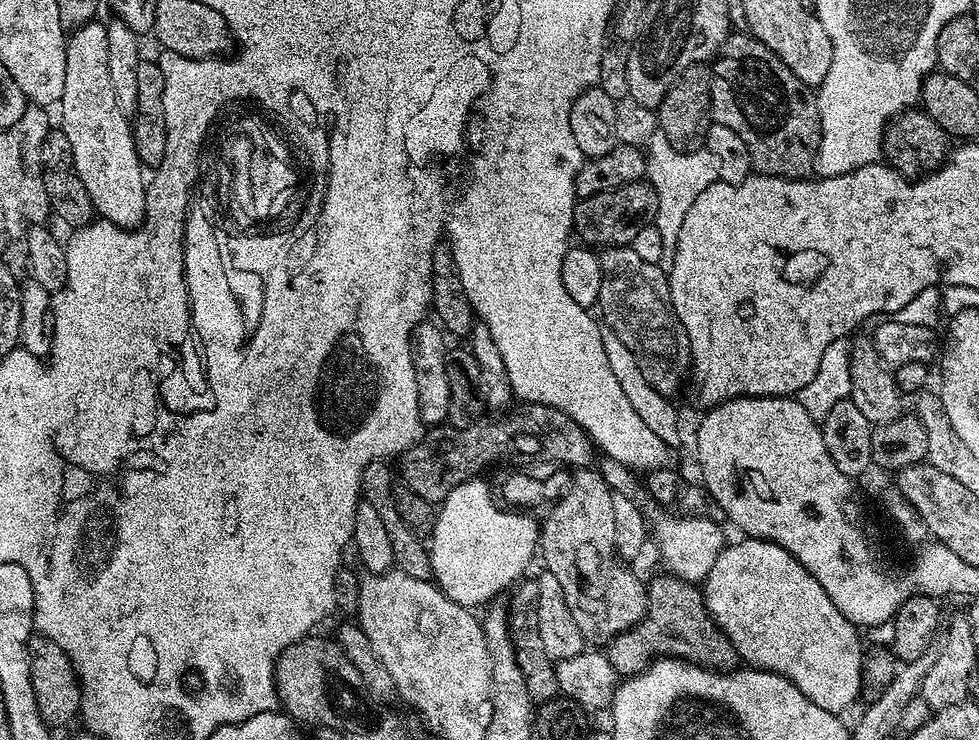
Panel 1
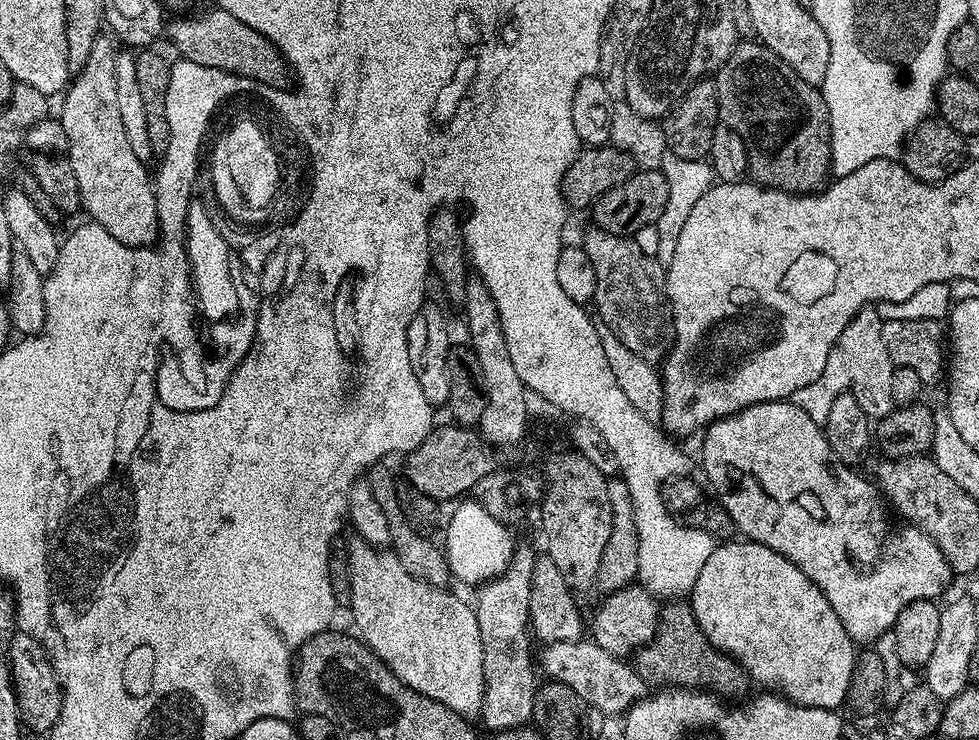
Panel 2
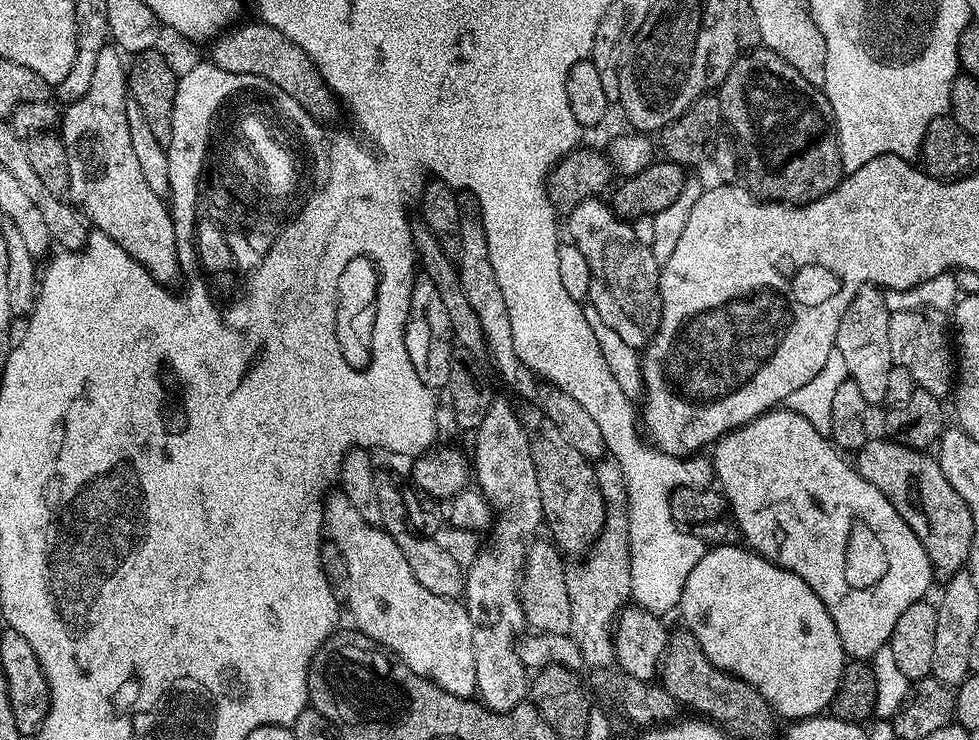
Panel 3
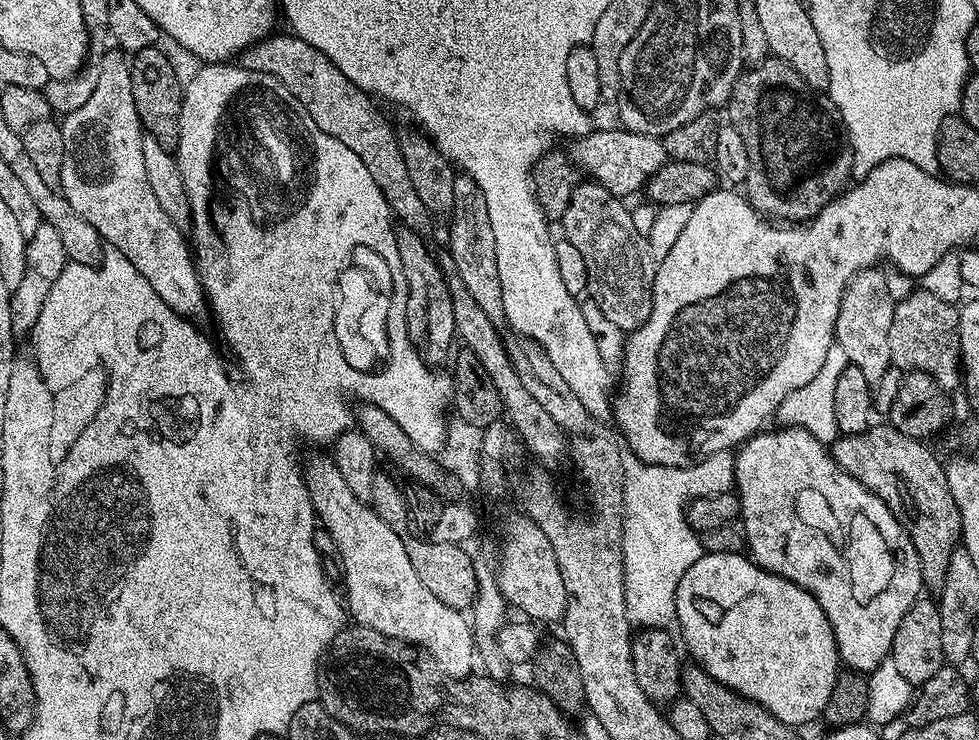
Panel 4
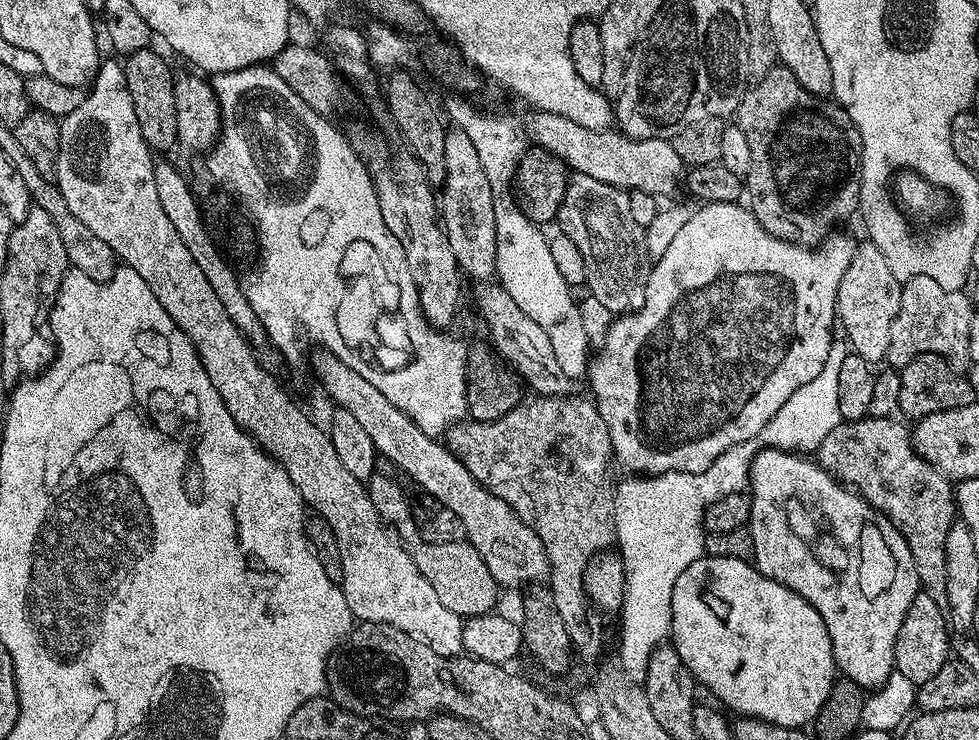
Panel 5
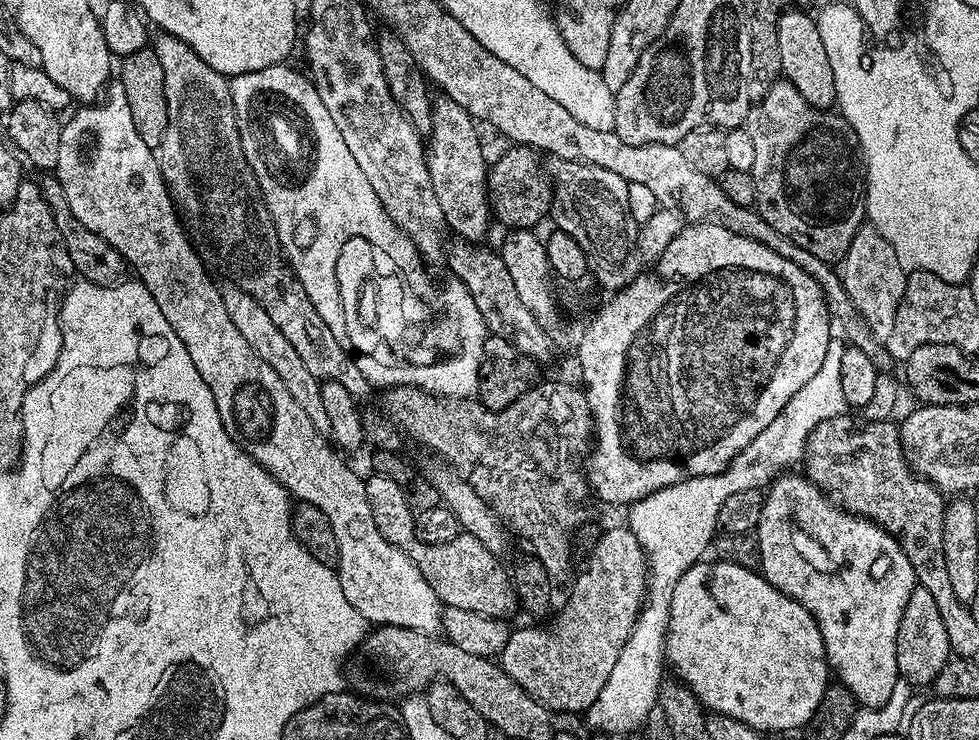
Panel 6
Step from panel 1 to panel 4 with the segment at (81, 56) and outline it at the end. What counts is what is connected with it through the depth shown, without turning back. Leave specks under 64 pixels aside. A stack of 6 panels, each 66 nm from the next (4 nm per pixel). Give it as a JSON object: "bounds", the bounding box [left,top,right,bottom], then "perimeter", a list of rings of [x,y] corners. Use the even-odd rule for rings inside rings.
{"bounds":[59,50,210,322],"perimeter":[[[111,50],[99,61],[100,73],[98,86],[94,86],[94,94],[79,110],[63,117],[60,129],[64,143],[64,161],[62,162],[62,178],[59,191],[70,202],[72,209],[94,230],[98,230],[101,241],[107,247],[117,248],[126,254],[126,262],[150,282],[154,294],[170,306],[178,315],[193,322],[199,321],[203,312],[209,311],[210,305],[205,297],[204,288],[200,284],[200,275],[196,273],[196,262],[193,249],[186,239],[185,233],[172,221],[170,214],[162,210],[154,190],[150,190],[150,181],[146,179],[146,165],[142,158],[142,138],[146,135],[140,127],[138,110],[134,106],[134,86],[130,86],[130,60],[125,53]]]}

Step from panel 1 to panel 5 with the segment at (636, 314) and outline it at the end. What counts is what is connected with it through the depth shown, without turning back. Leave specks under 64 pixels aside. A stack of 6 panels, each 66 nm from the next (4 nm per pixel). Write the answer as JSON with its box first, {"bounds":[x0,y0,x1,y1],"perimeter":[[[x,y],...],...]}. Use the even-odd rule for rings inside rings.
{"bounds":[555,172,650,314],"perimeter":[[[572,172],[555,223],[560,224],[562,235],[570,238],[570,242],[574,242],[574,246],[578,246],[578,251],[582,253],[582,262],[586,262],[586,288],[591,296],[598,298],[614,314],[637,312],[644,304],[644,282],[650,271],[650,257],[644,237],[646,229],[638,226],[638,222],[634,222],[634,217],[630,215],[628,192],[590,178],[587,174]]]}

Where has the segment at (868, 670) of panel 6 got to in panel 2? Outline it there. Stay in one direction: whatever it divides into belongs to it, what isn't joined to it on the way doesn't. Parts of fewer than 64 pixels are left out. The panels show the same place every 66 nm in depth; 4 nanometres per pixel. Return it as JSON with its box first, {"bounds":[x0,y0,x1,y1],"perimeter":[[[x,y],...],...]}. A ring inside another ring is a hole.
{"bounds":[700,400,954,645],"perimeter":[[[771,400],[755,404],[744,408],[741,412],[735,412],[733,416],[716,420],[708,425],[703,436],[704,449],[701,450],[700,456],[704,459],[704,476],[712,483],[713,490],[720,495],[717,496],[718,502],[728,511],[730,518],[736,523],[737,529],[741,533],[744,532],[743,535],[747,539],[753,540],[755,544],[766,546],[770,550],[782,554],[790,562],[794,562],[794,566],[798,566],[798,570],[802,570],[802,574],[806,574],[806,578],[810,578],[810,582],[814,582],[814,586],[818,586],[818,590],[822,590],[826,602],[830,602],[830,606],[834,606],[834,614],[838,614],[838,622],[842,622],[842,626],[846,626],[846,634],[850,634],[850,638],[857,645],[871,645],[883,632],[891,632],[896,625],[898,614],[902,614],[902,610],[906,606],[910,606],[910,602],[940,598],[944,587],[954,579],[952,567],[948,565],[942,550],[938,550],[935,542],[917,528],[903,526],[904,528],[896,529],[892,525],[891,518],[888,517],[889,509],[886,507],[886,501],[878,491],[877,485],[871,479],[868,479],[869,481],[863,480],[856,473],[855,467],[842,463],[834,454],[828,439],[824,437],[823,427],[816,424],[814,418],[810,418],[810,414],[806,414],[806,410],[802,410],[796,404],[788,400]]]}

